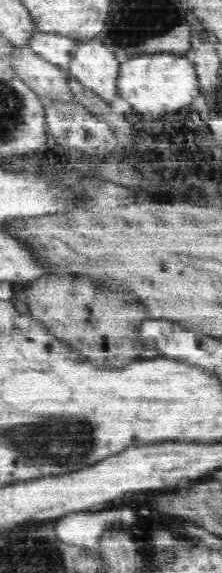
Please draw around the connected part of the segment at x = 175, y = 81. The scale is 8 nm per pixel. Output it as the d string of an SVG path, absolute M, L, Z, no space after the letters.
M189 52L188 57L174 55L174 53L150 53L150 55L140 55L136 59L130 59L121 65L118 78L121 97L132 105L133 110L143 115L184 109L196 97L202 95L201 79L198 77L195 62Z

